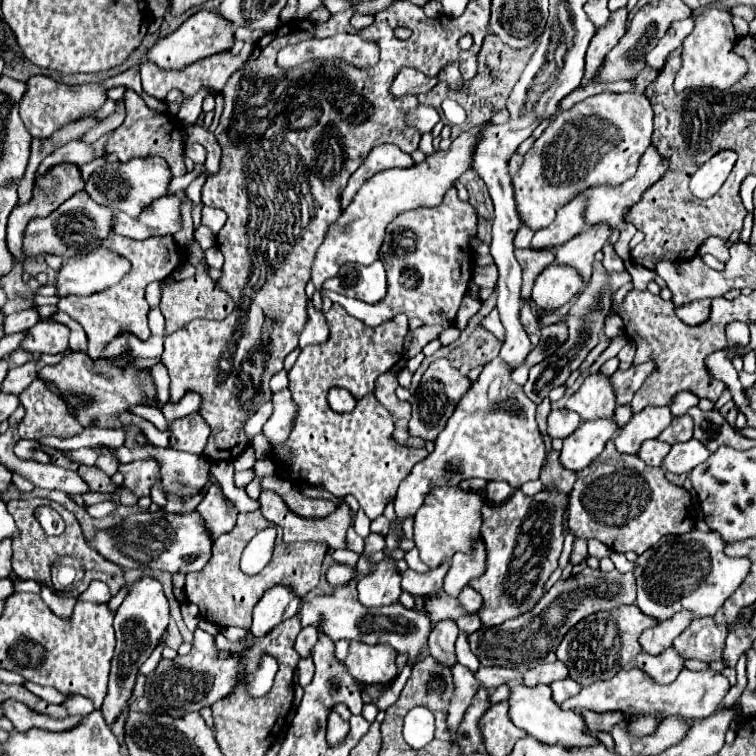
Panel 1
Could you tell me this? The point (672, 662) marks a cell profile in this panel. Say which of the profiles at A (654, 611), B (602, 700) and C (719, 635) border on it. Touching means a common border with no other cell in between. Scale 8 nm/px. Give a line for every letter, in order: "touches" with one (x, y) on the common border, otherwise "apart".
A: apart
B: touches (654, 679)
C: touches (678, 652)

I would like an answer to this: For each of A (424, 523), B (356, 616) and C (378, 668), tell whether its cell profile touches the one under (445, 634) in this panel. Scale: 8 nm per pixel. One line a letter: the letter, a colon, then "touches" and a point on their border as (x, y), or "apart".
A: apart
B: touches (427, 641)
C: apart

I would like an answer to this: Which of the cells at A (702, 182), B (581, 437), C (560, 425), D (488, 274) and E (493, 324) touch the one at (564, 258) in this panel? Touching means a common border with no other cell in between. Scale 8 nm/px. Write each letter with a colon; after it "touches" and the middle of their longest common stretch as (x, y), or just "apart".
A: apart
B: apart
C: apart
D: apart
E: apart

